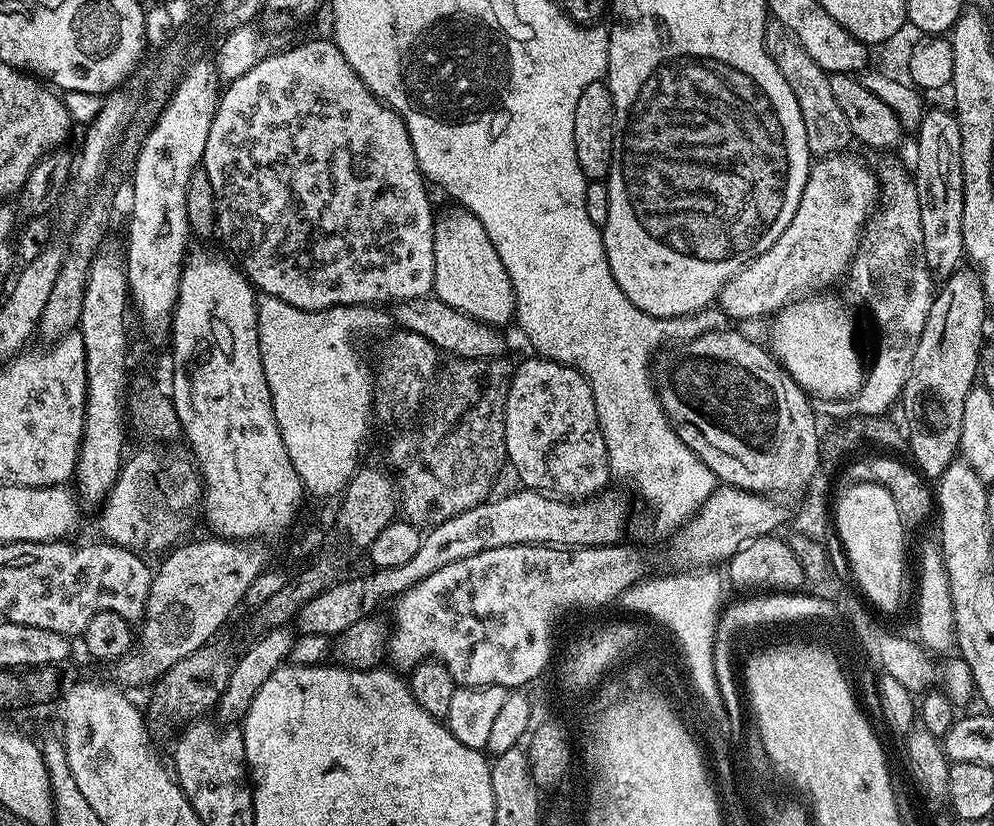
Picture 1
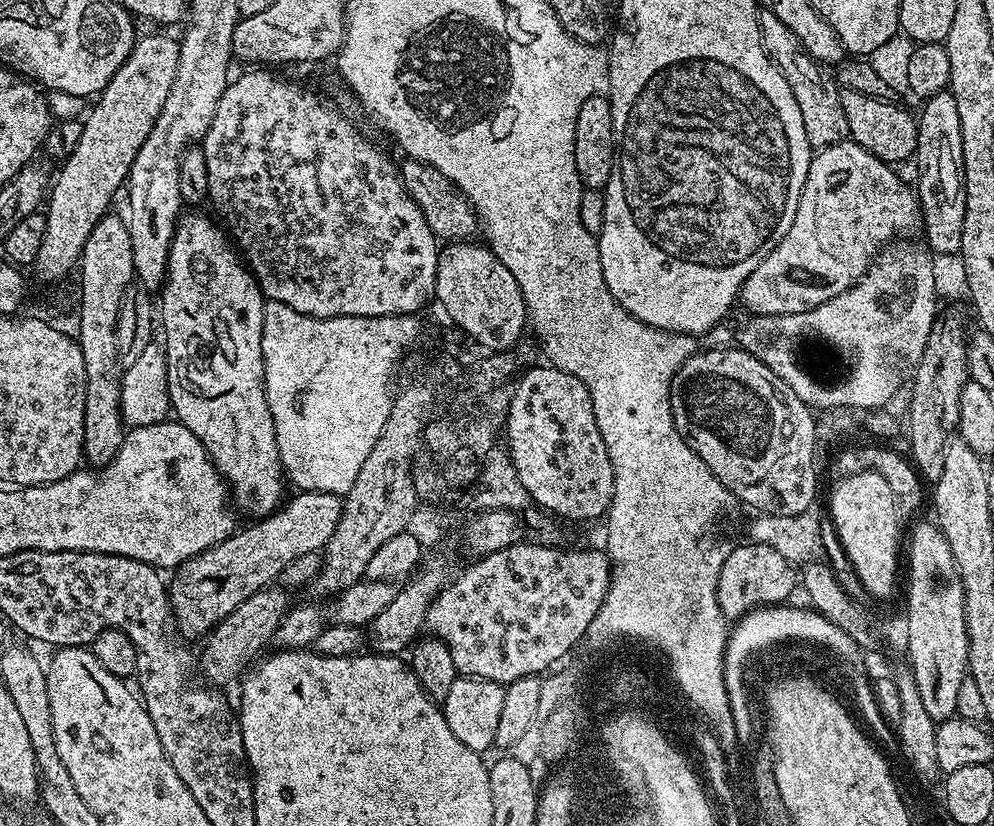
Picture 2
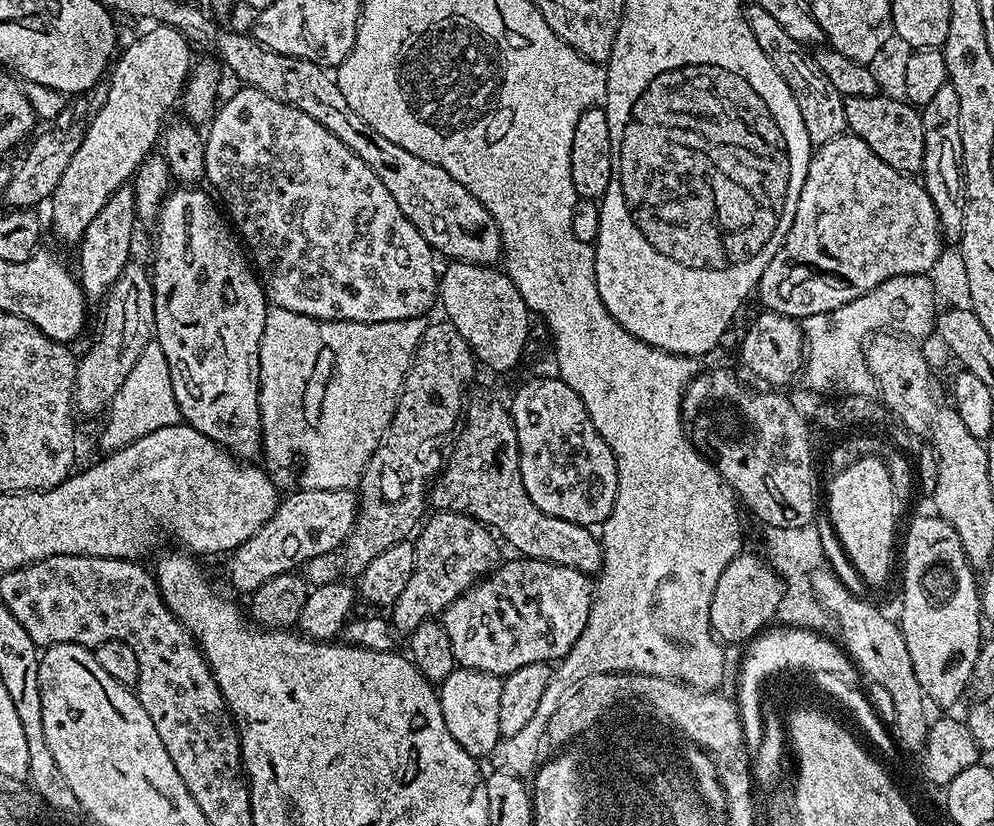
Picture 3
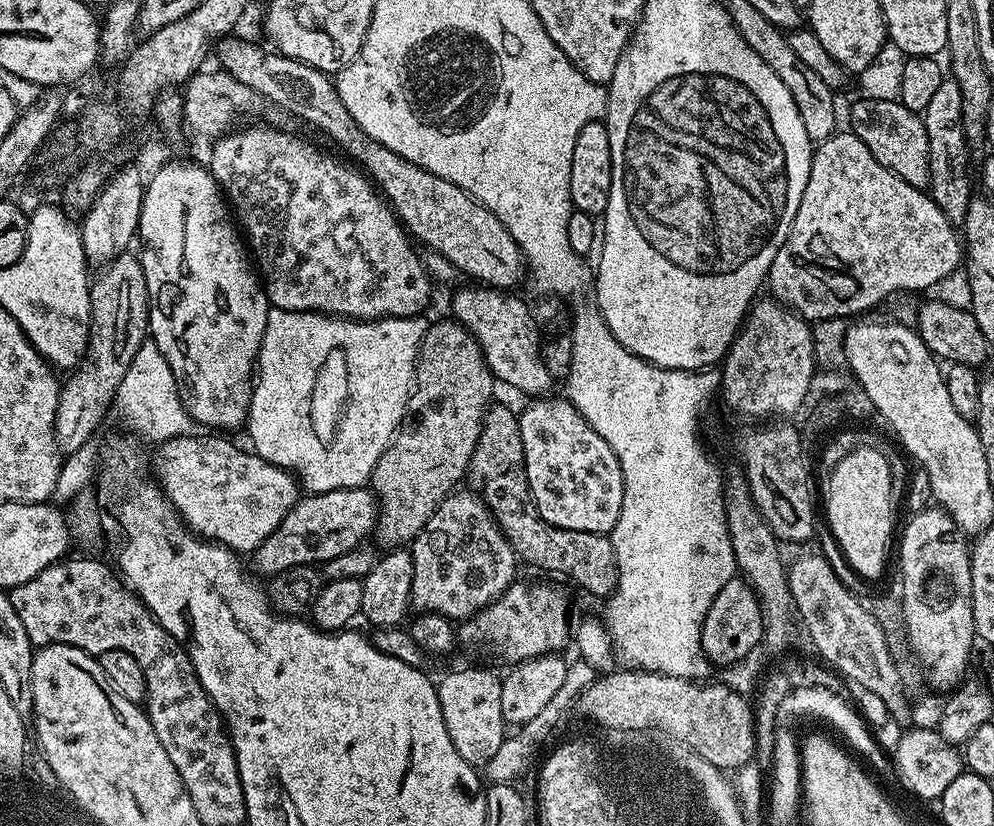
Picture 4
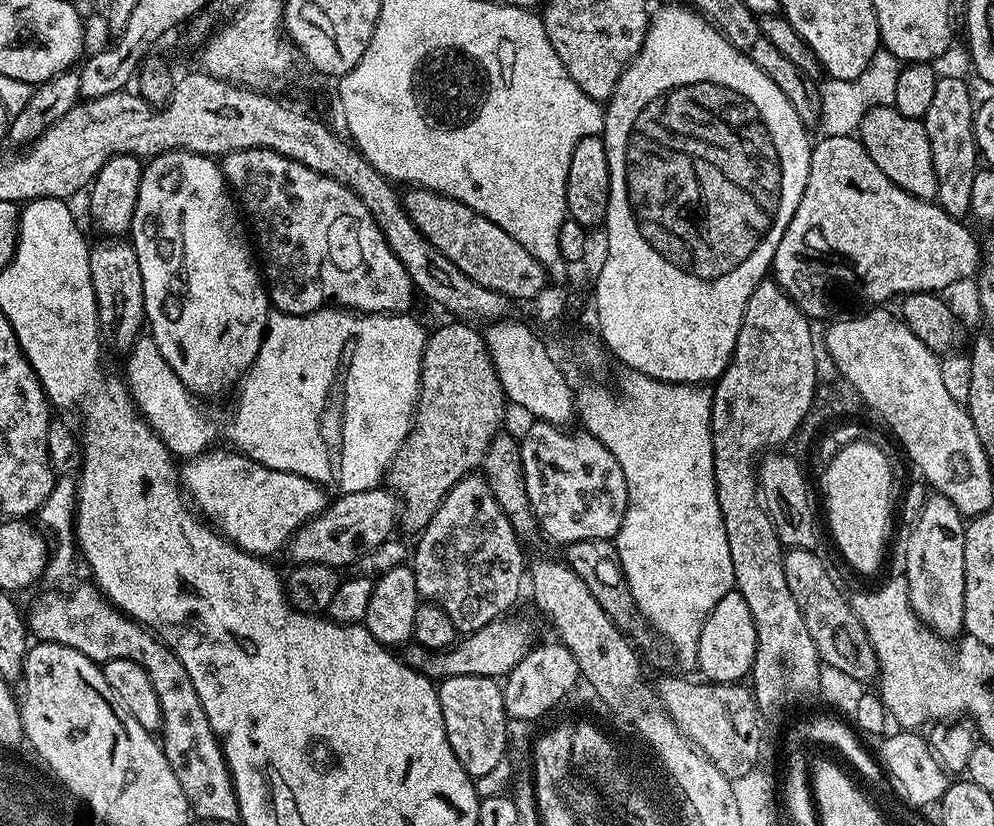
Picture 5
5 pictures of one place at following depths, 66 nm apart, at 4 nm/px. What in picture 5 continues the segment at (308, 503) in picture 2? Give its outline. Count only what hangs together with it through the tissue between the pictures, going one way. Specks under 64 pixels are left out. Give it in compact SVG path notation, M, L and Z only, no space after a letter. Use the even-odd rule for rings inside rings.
M377 486L361 492L346 492L335 497L337 500L327 505L324 511L313 520L307 520L303 526L293 534L286 545L286 552L293 556L296 564L324 564L328 568L344 570L344 567L355 565L362 554L370 554L374 546L382 546L398 528L398 517L402 511L398 503L397 493L384 486Z

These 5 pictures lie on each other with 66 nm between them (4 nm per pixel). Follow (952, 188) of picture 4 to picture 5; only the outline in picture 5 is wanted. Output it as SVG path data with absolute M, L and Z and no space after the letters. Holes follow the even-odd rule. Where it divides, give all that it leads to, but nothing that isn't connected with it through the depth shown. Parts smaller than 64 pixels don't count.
M941 75L937 79L934 98L930 101L930 110L926 110L923 122L930 138L930 154L934 154L934 174L938 174L935 203L946 210L946 214L957 218L967 217L970 210L970 186L978 167L978 149L972 92L962 77Z

